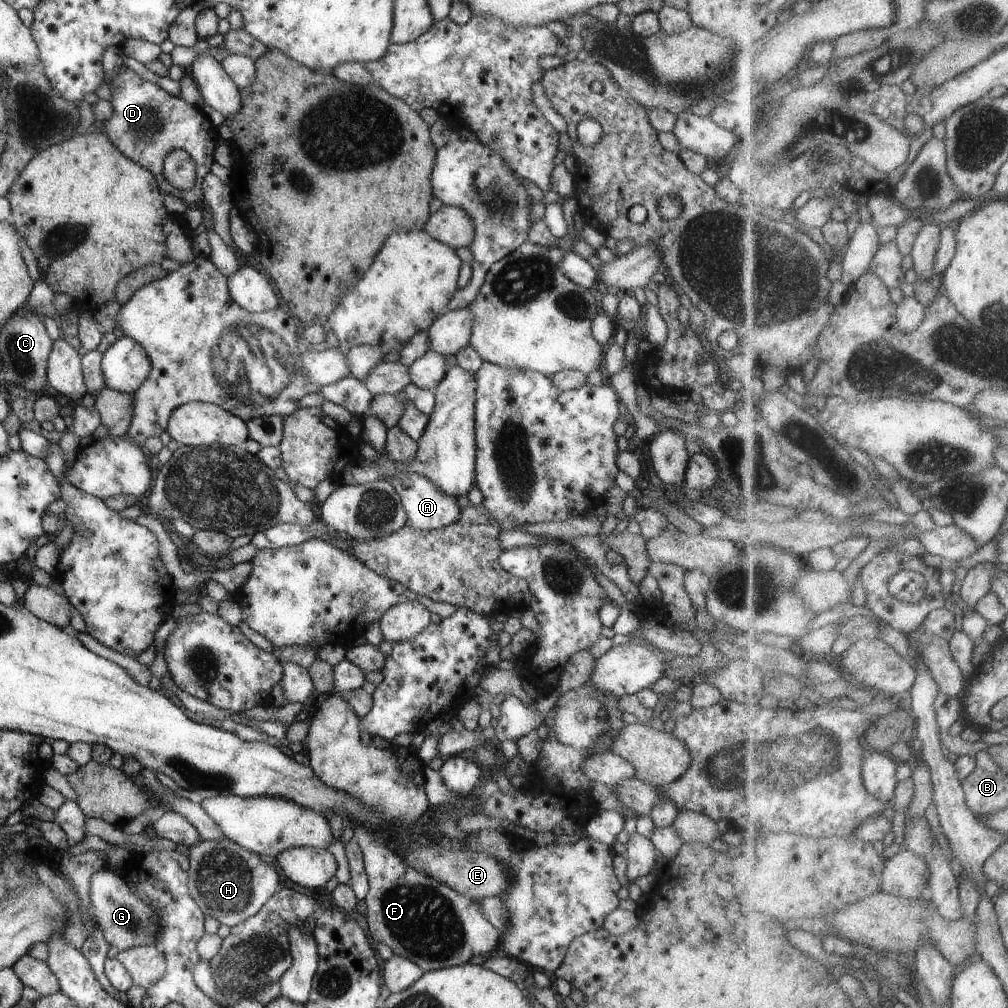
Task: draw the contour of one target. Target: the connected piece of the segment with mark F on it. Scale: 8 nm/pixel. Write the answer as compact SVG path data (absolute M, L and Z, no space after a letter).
M352 823L351 827L352 839L356 841L363 854L369 884L364 898L367 906L366 924L368 934L376 944L379 942L386 944L392 949L394 955L417 964L425 972L468 963L472 956L480 956L480 954L489 956L500 944L501 934L489 920L486 920L486 916L482 914L475 900L458 894L454 889L440 884L426 873L404 864L382 835L371 833L368 827L363 827L360 823Z

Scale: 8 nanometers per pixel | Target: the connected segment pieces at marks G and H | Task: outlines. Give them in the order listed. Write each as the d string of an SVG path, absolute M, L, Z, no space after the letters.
M102 868L90 878L90 900L94 914L113 952L155 944L158 921L153 908L143 903L116 872Z
M230 839L223 841L200 841L192 847L188 854L190 896L195 900L198 908L203 909L206 917L215 918L220 924L232 928L239 922L254 916L280 890L280 876L271 864L263 862L257 854L242 848Z

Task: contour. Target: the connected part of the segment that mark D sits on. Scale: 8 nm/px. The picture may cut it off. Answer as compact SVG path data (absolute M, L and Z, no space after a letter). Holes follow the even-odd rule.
M128 67L118 68L110 78L103 78L109 85L112 98L112 115L109 120L97 127L106 129L105 136L116 146L116 149L141 168L154 174L162 194L170 193L189 206L204 204L202 180L211 173L215 164L214 152L220 142L218 128L214 127L203 113L202 108L188 104L182 97L174 97ZM184 150L196 164L196 182L190 190L179 190L168 183L163 176L163 163L170 152Z

